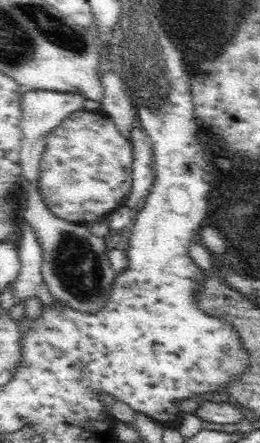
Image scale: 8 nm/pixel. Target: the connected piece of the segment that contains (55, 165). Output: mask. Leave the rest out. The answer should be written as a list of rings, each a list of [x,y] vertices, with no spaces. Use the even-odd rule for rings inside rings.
[[[79,109],[64,118],[43,138],[46,148],[38,164],[37,192],[51,214],[71,223],[102,219],[123,201],[132,188],[133,146],[112,119],[102,112]]]

